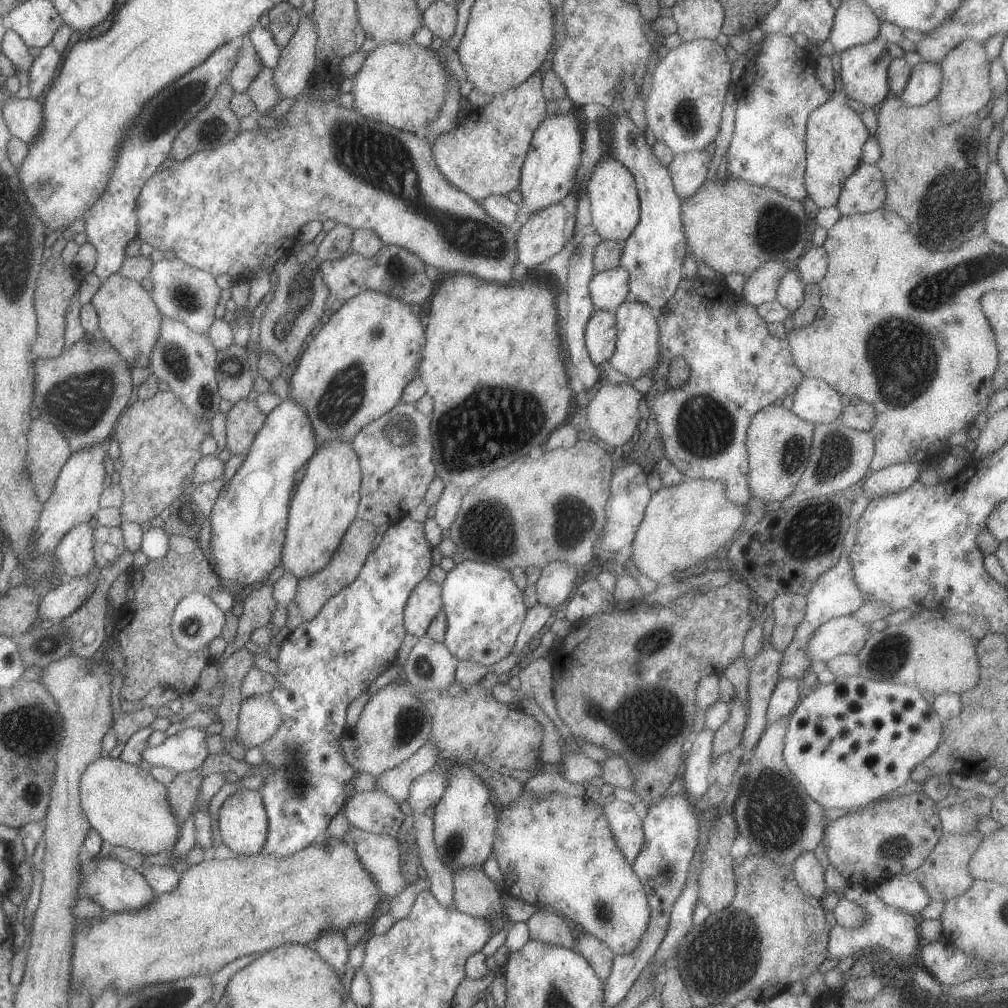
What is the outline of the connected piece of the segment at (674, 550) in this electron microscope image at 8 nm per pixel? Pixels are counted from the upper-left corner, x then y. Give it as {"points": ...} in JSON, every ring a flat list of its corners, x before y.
{"points":[[686,478,685,482,674,487,664,485,658,492,652,494,650,503,646,506,644,519,630,547,629,563,634,565,641,574,660,584,669,580,676,572,685,571,712,557,725,542,732,538,741,527,743,520,743,507,735,506,727,498,724,484,719,481]]}

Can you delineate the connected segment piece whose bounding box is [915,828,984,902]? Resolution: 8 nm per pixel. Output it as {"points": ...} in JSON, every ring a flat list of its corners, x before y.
{"points":[[976,828,973,834,968,835,944,835,936,844,936,847,920,868,917,869,915,876,922,884,922,887,933,901,950,901,965,894,975,882,969,874,969,862,977,852,979,843,984,836]]}

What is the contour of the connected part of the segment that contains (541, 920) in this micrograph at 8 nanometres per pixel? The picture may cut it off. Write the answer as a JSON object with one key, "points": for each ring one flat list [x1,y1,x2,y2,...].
{"points":[[540,908,527,921,530,939,572,949,574,946,574,936,571,930,573,925,567,922,558,914]]}

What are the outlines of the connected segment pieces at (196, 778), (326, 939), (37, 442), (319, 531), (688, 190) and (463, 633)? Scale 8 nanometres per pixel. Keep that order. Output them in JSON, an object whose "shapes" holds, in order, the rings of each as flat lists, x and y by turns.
{"shapes":[[[198,768,189,772,178,773,174,781,167,787,172,813,181,822,181,827,197,802,203,779,202,770]],[[328,930,324,932,314,945,317,954,339,975,345,976,346,964,349,960,349,949,344,931]],[[40,417,31,420,27,442,28,449,25,466,31,477,35,494,39,502,44,505,50,499,53,489,55,488,56,480,73,453,71,452,71,447,69,446,68,440,64,437,64,434,62,434,56,426,44,422]],[[351,441,320,443,306,464,302,482,296,486,287,517,281,562,298,579,323,570,333,558,350,524,357,518,361,500,362,470]],[[705,151,680,154,667,167,681,201,689,200,703,186,713,155]],[[464,560,447,573,447,578,442,584,442,593,443,612,447,617,443,644,453,656,459,660,473,661,490,667,512,653,528,609,524,604,522,590,512,581,510,570]]]}

